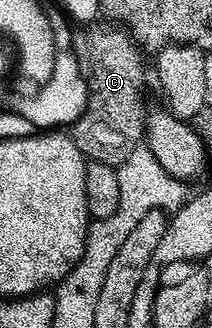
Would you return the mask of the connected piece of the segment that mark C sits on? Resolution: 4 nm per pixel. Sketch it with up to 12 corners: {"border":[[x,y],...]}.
{"border":[[116,23],[88,26],[89,98],[71,136],[119,166],[145,135],[145,60]]}

